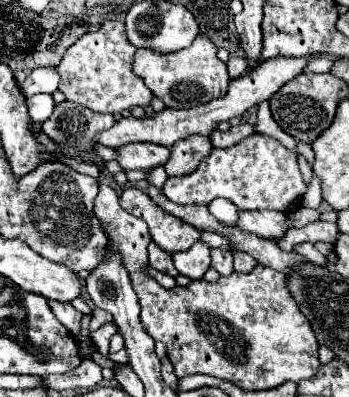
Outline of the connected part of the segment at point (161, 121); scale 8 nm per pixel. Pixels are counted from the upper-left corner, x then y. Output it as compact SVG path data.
M301 57L301 59L267 59L263 63L259 63L253 71L245 73L239 79L231 81L231 87L227 91L225 97L213 99L211 103L205 105L197 105L191 109L163 109L159 113L153 115L145 115L141 119L137 117L123 117L119 121L115 121L113 127L109 127L109 131L101 131L101 135L97 135L97 143L105 145L105 147L119 147L125 143L141 143L141 141L149 141L149 143L157 143L163 147L171 147L175 141L185 139L189 135L209 135L213 129L217 129L217 123L221 121L231 121L233 117L241 117L247 109L259 105L259 101L267 101L279 87L283 87L287 81L295 79L299 73L303 73L303 67L309 59Z

